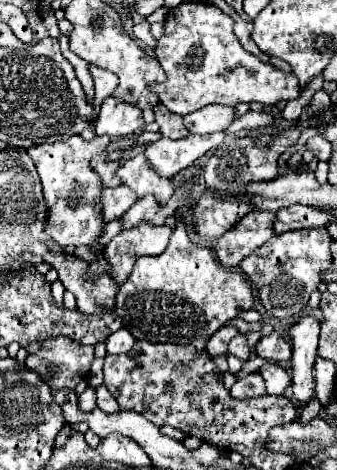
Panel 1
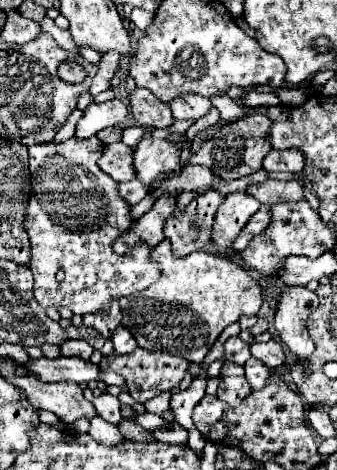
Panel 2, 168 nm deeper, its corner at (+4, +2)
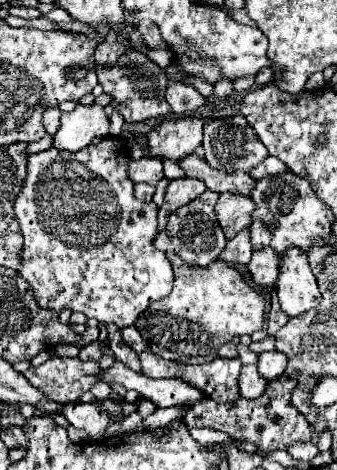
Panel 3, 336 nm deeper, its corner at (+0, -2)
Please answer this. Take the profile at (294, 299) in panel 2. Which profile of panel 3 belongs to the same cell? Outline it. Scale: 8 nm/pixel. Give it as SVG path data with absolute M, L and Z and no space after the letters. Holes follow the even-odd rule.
M284 251L280 257L280 275L278 275L278 299L282 311L290 317L302 315L308 309L318 307L320 291L316 277L310 269L308 255L304 251Z

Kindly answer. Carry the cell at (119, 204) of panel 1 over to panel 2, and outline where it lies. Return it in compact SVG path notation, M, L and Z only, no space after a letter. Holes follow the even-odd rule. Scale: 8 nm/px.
M128 181L128 183L120 183L118 185L118 193L120 193L120 197L126 201L126 203L130 203L130 205L136 205L138 201L142 201L144 197L146 197L146 193L148 193L148 187L144 187L140 181Z

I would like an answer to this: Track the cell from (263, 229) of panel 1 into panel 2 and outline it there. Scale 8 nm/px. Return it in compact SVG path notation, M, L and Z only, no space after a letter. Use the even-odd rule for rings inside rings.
M230 193L226 201L220 205L212 229L212 243L220 249L232 249L236 235L244 229L248 219L260 209L260 201L256 201L248 193Z

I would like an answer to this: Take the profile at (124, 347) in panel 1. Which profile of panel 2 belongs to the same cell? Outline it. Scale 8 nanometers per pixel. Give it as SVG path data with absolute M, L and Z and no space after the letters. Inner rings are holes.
M122 325L116 327L116 331L112 333L112 341L114 341L114 351L116 353L130 353L130 351L134 351L138 347L134 337L130 335L130 331L124 329Z

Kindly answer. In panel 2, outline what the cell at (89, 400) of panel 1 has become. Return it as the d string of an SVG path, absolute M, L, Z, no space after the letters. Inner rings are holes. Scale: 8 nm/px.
M84 389L84 397L96 407L99 416L104 420L114 425L118 425L121 422L122 416L118 397L108 392L103 392L96 396L90 389Z

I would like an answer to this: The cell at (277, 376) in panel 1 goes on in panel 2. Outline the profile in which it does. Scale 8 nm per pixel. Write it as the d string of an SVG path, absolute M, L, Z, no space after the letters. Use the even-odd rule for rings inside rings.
M248 359L248 363L244 363L246 369L246 379L252 385L252 389L262 389L268 379L270 379L270 367L264 367L264 363L260 363L258 359Z

